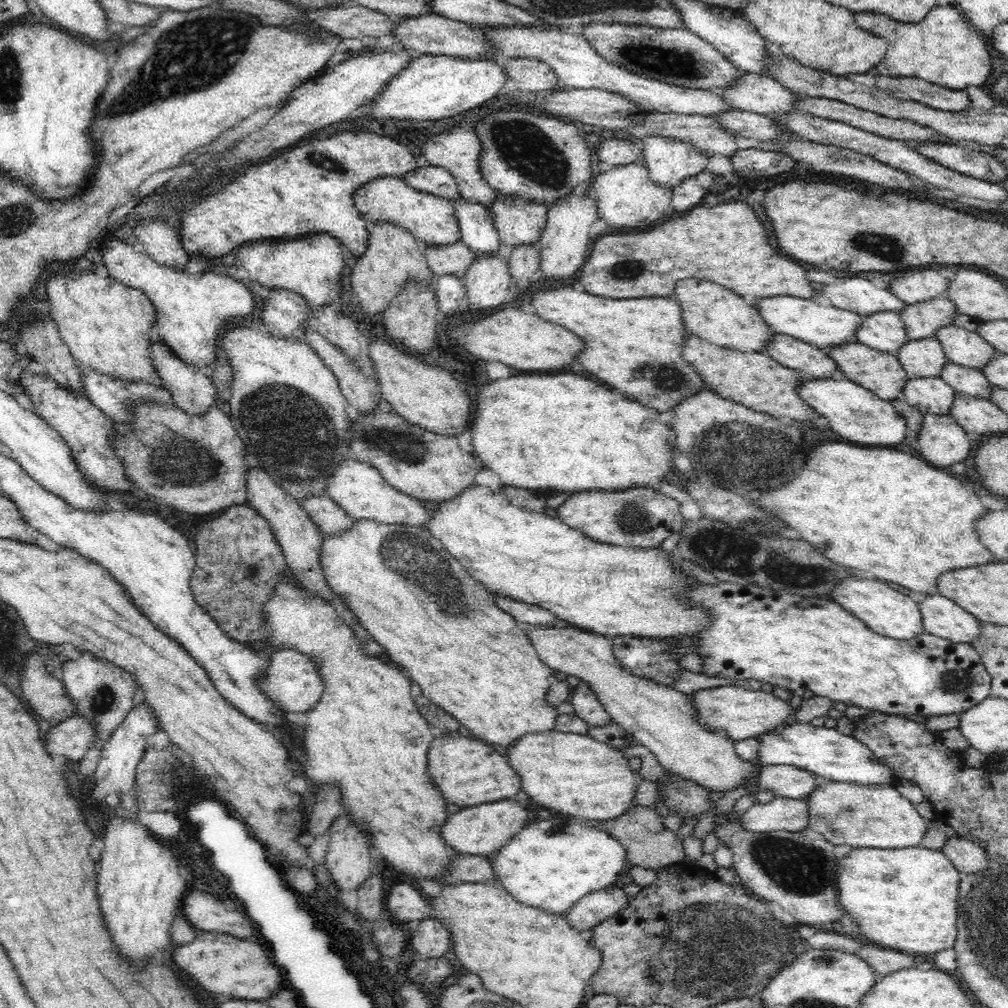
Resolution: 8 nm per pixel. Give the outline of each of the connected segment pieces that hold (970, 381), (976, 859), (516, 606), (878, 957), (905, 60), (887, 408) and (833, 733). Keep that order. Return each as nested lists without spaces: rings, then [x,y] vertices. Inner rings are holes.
[[[946,363],[940,371],[939,377],[948,383],[958,395],[966,395],[974,398],[988,399],[991,382],[986,380],[985,374],[978,369],[960,366],[954,363]]]
[[[952,835],[940,850],[960,873],[974,874],[986,870],[988,859],[991,859],[984,847],[974,840]]]
[[[492,595],[494,604],[504,612],[511,614],[523,626],[550,625],[554,624],[555,620],[558,619],[549,610],[540,608],[535,604],[518,602],[508,598],[506,595]]]
[[[864,945],[856,951],[856,957],[864,960],[872,969],[872,972],[883,977],[884,974],[896,972],[906,968],[913,968],[916,964],[914,957],[900,951],[884,949],[880,946],[872,947]]]
[[[936,6],[922,19],[922,22],[902,24],[894,19],[875,12],[862,12],[856,14],[856,24],[862,30],[886,38],[888,48],[885,54],[884,66],[888,68],[888,76],[892,77],[914,77],[924,79],[933,85],[948,87],[952,90],[964,90],[967,86],[980,86],[990,78],[992,72],[992,59],[990,52],[980,32],[971,25],[960,13],[959,9],[952,6]]]
[[[809,378],[797,388],[799,397],[808,403],[817,414],[829,422],[829,430],[840,434],[844,440],[854,444],[892,446],[903,441],[907,433],[905,419],[896,412],[891,401],[885,401],[863,386],[844,379]]]
[[[788,722],[770,732],[756,736],[760,748],[754,758],[756,766],[790,765],[807,770],[820,779],[849,782],[859,785],[885,785],[896,783],[892,771],[878,762],[868,747],[851,735],[841,734],[835,728],[813,726],[810,723]]]

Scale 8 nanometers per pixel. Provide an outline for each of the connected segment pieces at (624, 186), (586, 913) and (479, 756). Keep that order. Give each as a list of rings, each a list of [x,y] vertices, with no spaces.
[[[644,162],[615,166],[604,173],[595,173],[591,183],[597,199],[599,218],[605,220],[608,226],[626,230],[650,230],[650,226],[654,226],[664,214],[688,212],[703,204],[709,193],[698,183],[695,176],[685,178],[674,188],[670,185],[656,185],[652,183]]]
[[[621,885],[612,886],[586,895],[562,915],[572,928],[588,930],[620,912],[628,901]]]
[[[456,733],[436,735],[427,754],[427,775],[431,778],[431,782],[438,787],[438,790],[441,790],[447,804],[463,807],[515,798],[521,787],[520,775],[516,774],[516,771],[508,764],[505,756],[487,746],[484,740],[461,737]]]

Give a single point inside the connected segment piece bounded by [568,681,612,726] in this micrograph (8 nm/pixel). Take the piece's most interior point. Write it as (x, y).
(586, 706)

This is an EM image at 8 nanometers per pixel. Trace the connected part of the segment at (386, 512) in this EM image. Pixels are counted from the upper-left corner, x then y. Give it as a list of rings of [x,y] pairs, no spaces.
[[[356,458],[344,459],[340,466],[331,472],[325,487],[327,496],[338,503],[338,506],[342,506],[346,514],[352,518],[374,521],[383,525],[404,523],[423,528],[431,515],[422,505],[422,500],[392,489],[392,486],[386,485],[376,467]]]

